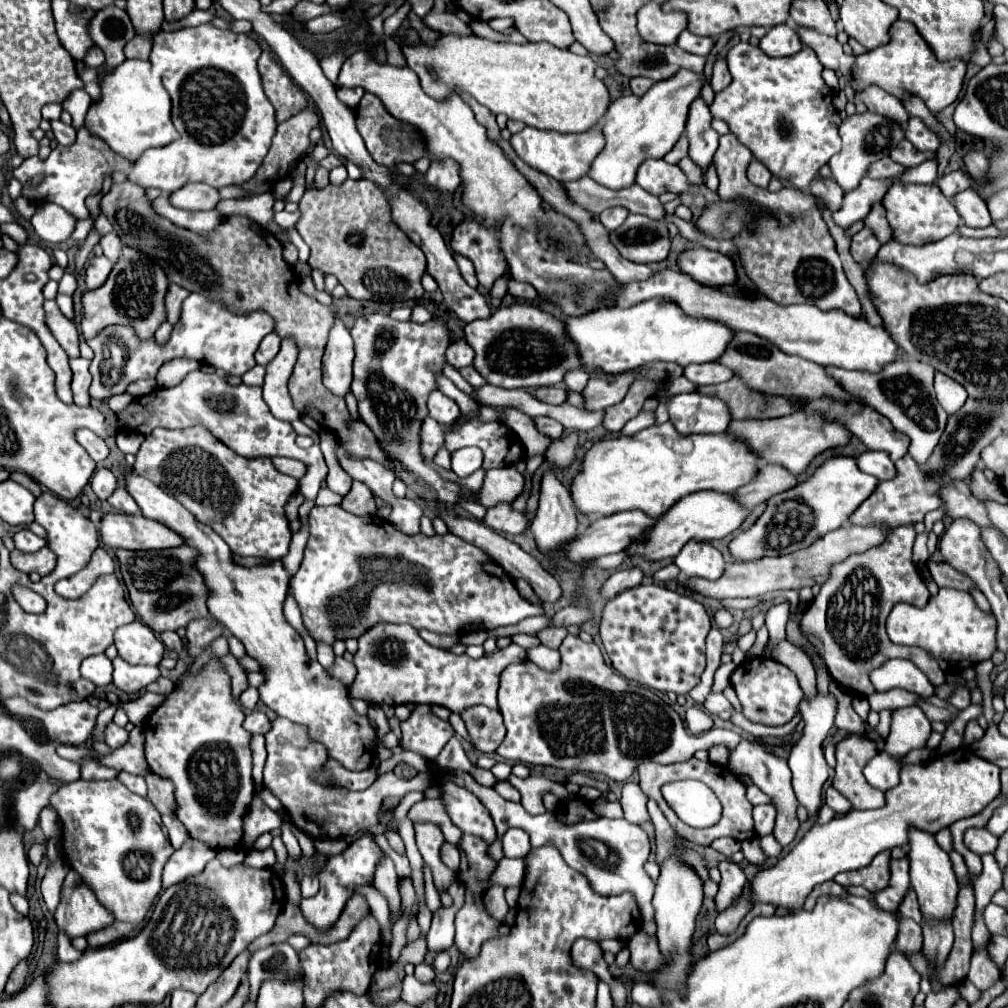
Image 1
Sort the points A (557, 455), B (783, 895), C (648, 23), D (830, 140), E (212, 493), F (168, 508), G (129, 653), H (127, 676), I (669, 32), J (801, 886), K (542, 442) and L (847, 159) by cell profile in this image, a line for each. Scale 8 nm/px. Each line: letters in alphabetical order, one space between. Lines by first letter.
A
B J
C I
D
E
F
G
H
K
L

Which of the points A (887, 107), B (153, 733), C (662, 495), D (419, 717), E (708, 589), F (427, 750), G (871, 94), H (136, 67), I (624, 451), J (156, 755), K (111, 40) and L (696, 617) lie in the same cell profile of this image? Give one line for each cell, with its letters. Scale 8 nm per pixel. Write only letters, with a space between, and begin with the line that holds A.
A G
B J
C I
D F
E
H
K
L

